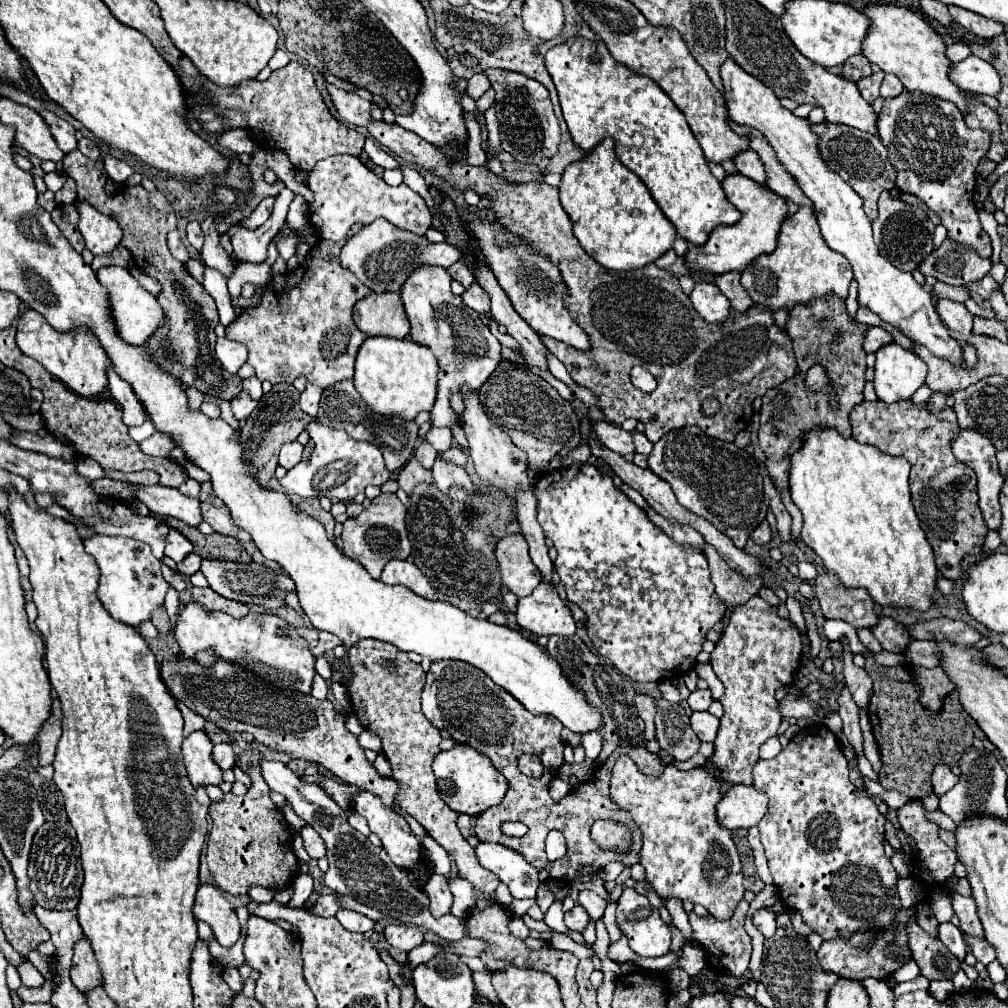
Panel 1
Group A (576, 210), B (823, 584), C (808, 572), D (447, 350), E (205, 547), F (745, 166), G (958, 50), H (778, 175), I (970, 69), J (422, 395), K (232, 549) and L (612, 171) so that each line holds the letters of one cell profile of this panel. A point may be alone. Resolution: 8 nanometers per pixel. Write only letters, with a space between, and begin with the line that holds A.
A L
B
C
D
E K
F
G
H
I
J

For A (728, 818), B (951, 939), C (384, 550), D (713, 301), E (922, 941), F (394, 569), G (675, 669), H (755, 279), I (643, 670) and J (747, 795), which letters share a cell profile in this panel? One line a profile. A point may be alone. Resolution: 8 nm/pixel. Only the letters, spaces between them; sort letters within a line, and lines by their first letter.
A J
B
C
D
E
F
G I
H

